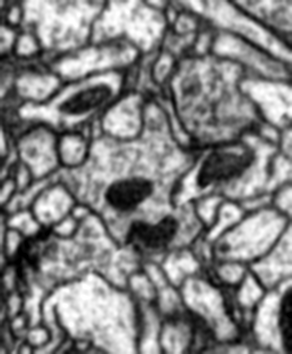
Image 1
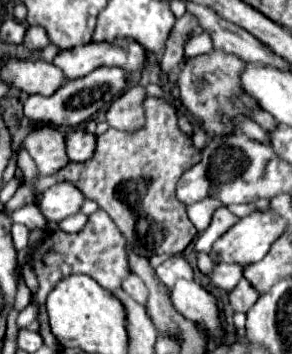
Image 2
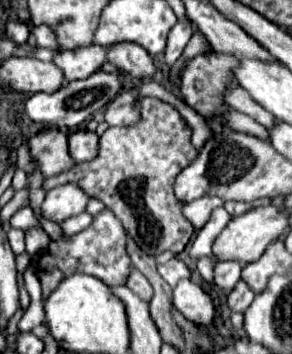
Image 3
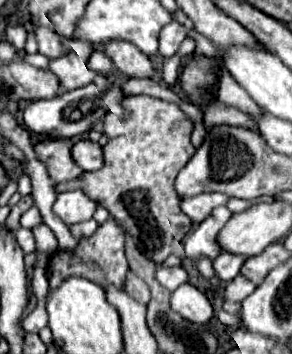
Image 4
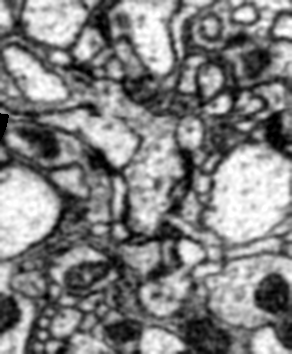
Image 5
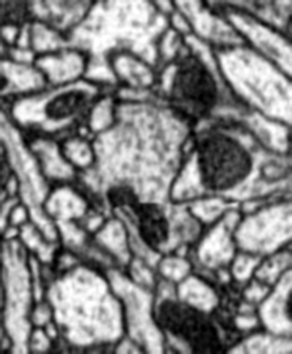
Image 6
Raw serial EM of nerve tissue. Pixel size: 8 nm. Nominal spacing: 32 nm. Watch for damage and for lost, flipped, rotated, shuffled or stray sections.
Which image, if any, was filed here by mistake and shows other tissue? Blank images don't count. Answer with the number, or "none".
5

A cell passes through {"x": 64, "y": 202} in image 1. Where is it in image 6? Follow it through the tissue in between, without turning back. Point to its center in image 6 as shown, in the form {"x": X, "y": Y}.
{"x": 64, "y": 205}

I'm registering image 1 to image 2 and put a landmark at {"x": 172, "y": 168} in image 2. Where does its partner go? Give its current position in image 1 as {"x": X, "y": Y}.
{"x": 166, "y": 173}

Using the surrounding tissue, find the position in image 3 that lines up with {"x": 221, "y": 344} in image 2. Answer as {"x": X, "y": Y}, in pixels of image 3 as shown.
{"x": 220, "y": 347}

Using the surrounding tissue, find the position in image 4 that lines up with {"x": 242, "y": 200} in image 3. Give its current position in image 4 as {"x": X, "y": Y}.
{"x": 242, "y": 198}

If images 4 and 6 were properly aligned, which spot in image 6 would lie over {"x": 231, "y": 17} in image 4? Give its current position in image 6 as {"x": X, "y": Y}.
{"x": 228, "y": 24}

